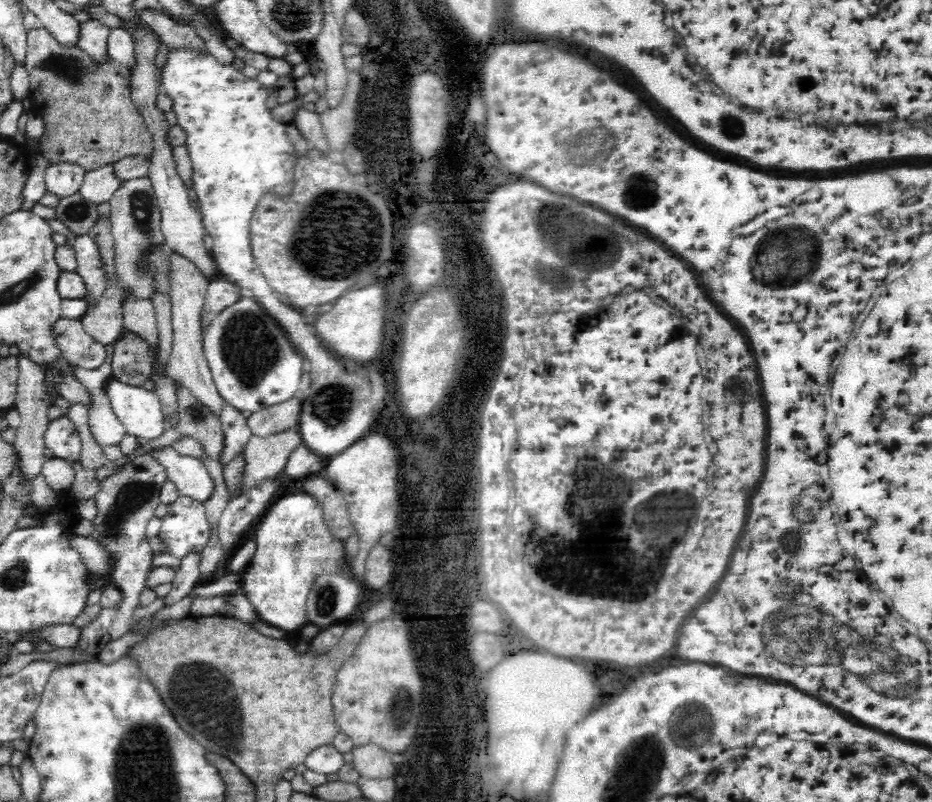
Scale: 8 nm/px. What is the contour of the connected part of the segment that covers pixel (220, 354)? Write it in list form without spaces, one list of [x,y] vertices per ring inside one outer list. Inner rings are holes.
[[[242,296],[203,331],[203,353],[220,396],[230,406],[252,413],[295,396],[304,360],[294,352],[292,342],[276,326],[276,320],[262,309],[250,296]]]

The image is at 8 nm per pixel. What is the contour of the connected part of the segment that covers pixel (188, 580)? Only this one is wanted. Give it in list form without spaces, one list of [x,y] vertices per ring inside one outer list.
[[[188,554],[180,559],[181,564],[171,582],[170,592],[165,596],[165,606],[182,600],[189,595],[192,588],[201,584],[200,560],[202,557],[197,554]]]

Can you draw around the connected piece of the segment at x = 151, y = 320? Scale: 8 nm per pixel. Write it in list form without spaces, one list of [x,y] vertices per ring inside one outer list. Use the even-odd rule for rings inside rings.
[[[126,298],[126,302],[123,302],[123,328],[142,335],[150,343],[158,343],[157,318],[150,299]]]

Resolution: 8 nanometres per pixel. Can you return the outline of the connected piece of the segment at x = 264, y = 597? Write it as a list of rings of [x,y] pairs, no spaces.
[[[300,492],[275,499],[260,519],[252,537],[256,541],[256,552],[239,574],[239,586],[244,591],[244,596],[252,603],[260,621],[267,625],[285,633],[302,629],[309,623],[306,598],[314,580],[320,574],[340,572],[347,567],[344,542],[330,533],[330,527],[324,521],[324,511],[320,501],[312,495]]]

